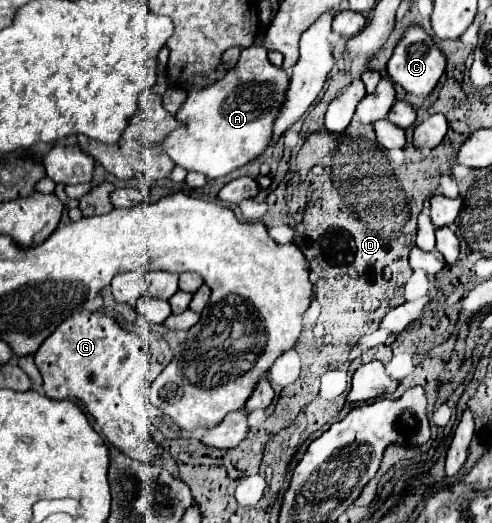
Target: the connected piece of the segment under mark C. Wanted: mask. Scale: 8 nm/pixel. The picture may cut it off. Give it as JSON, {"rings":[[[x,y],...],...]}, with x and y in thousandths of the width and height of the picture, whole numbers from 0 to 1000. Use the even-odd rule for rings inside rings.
{"rings":[[[837,48],[825,55],[825,63],[817,67],[817,75],[805,82],[801,105],[789,117],[789,140],[793,151],[809,163],[817,163],[829,178],[850,182],[850,185],[866,185],[878,178],[878,170],[886,166],[890,151],[898,147],[907,132],[907,109],[902,101],[890,94],[890,86],[878,78],[878,71],[870,71],[862,63],[858,52]]]}

